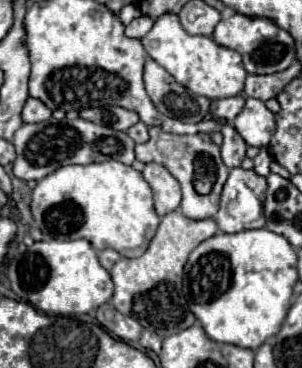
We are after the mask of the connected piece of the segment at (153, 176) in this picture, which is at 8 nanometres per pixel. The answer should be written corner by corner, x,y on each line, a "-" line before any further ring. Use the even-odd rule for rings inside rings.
146,163
142,173
154,191
156,213
162,217
170,211
176,211
180,207
182,197
180,197
180,185
174,179
174,175
170,175
170,171
166,171
166,167
158,163

